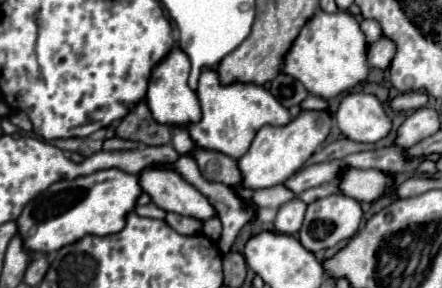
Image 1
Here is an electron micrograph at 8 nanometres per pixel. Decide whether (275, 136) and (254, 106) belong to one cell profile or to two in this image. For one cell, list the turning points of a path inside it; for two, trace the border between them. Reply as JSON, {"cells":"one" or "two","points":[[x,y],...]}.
{"cells":"two","points":[[238,160],[248,152],[256,133],[264,125],[287,125],[291,118]]}

